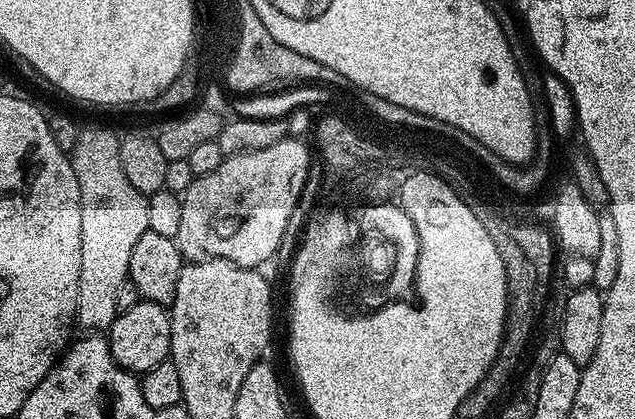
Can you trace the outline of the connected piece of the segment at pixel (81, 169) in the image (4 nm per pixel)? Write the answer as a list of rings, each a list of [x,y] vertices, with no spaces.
[[[107,127],[82,128],[75,147],[69,153],[71,164],[77,173],[77,185],[81,189],[81,281],[77,289],[75,317],[78,326],[83,326],[82,330],[87,333],[103,333],[113,325],[115,316],[119,314],[117,289],[121,286],[121,281],[128,279],[133,245],[149,225],[148,196],[129,185],[129,177],[125,177],[125,169],[121,169],[119,141],[120,136],[114,135]]]

